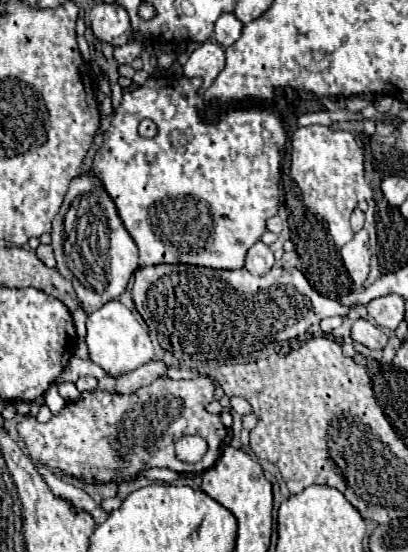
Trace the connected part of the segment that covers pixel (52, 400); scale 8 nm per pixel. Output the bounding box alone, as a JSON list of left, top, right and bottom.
[45,386,65,414]

